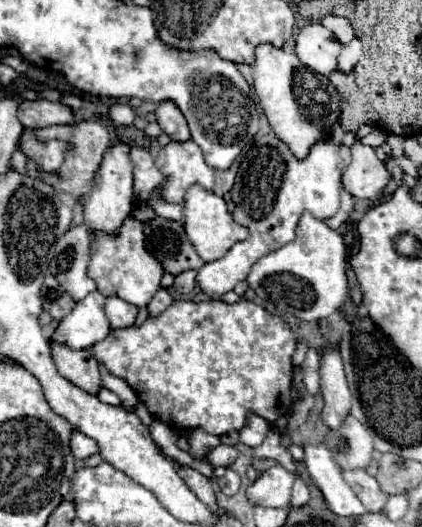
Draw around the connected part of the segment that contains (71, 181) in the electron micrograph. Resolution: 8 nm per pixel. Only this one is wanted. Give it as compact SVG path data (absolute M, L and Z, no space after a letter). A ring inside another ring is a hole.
M80 121L80 123L72 123L72 125L54 125L54 127L42 127L42 129L34 129L32 131L36 139L48 143L52 139L64 141L66 143L66 151L64 151L64 165L60 167L60 171L56 173L48 173L42 171L42 167L38 167L38 163L34 163L34 159L28 159L26 163L26 173L30 177L38 177L44 183L50 183L54 189L64 191L68 195L74 197L74 201L80 201L84 195L90 193L90 187L94 183L94 177L98 173L100 161L104 151L110 147L110 133L104 125L100 125L98 121Z

